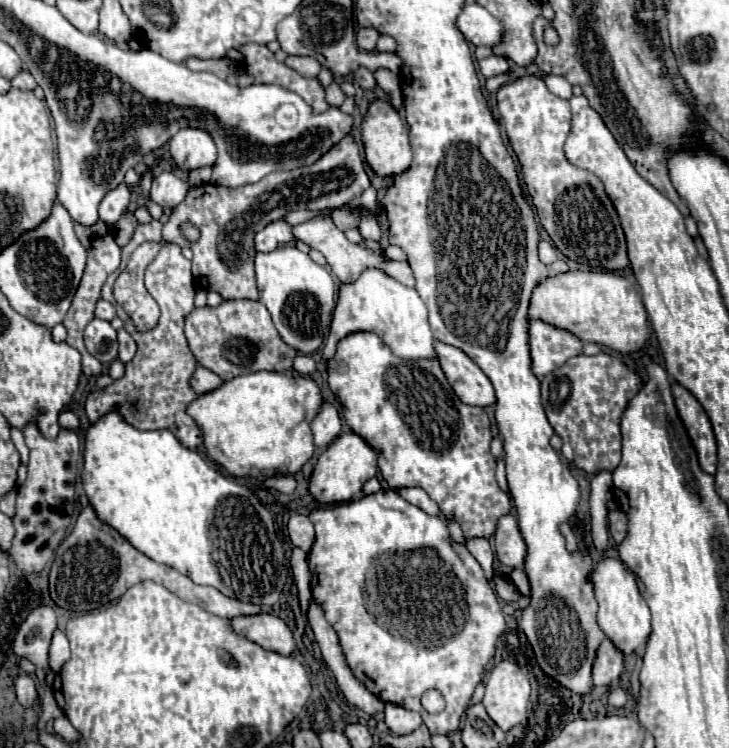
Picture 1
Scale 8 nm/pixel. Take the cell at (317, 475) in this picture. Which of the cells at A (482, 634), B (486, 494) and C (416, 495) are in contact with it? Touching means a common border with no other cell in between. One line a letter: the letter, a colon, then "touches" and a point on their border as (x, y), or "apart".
A: touches (339, 503)
B: touches (369, 445)
C: apart

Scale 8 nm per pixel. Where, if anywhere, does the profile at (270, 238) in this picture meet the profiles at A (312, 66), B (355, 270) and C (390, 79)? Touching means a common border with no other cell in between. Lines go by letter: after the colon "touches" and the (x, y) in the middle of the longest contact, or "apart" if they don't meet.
A: apart
B: touches (293, 233)
C: apart

